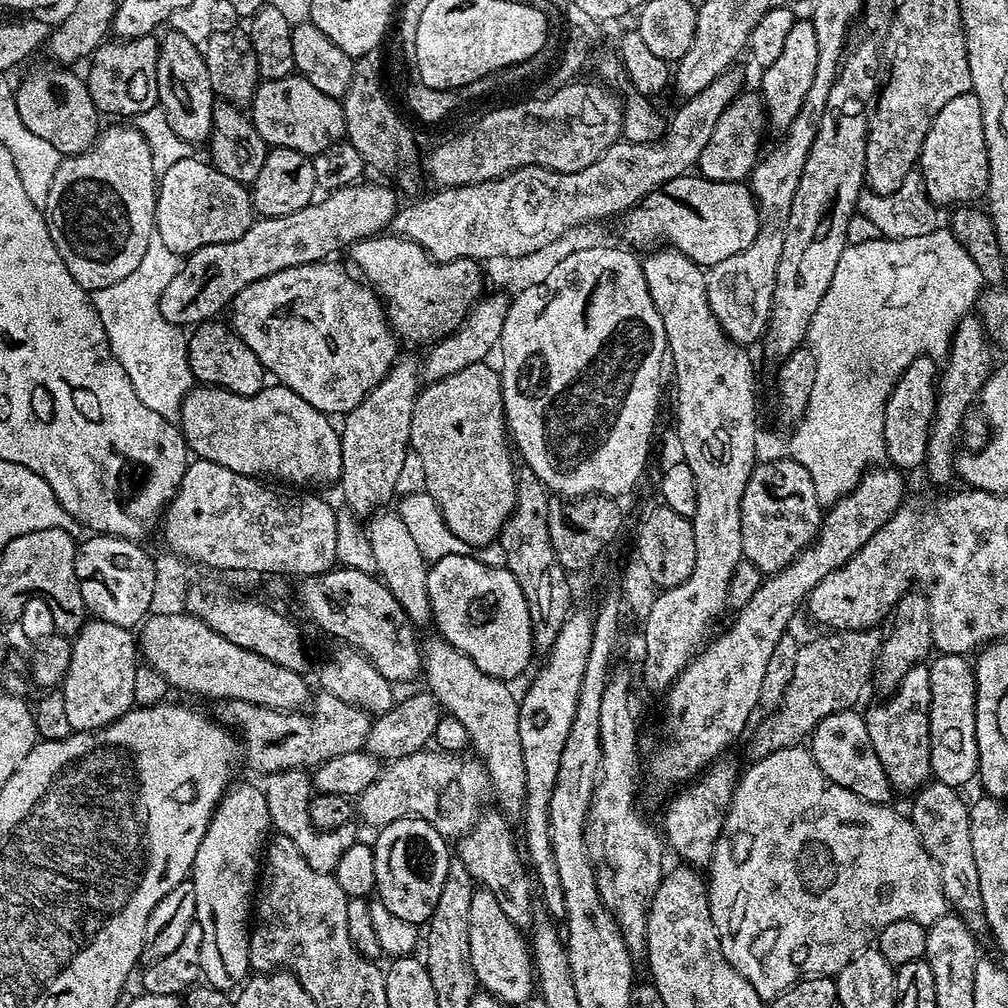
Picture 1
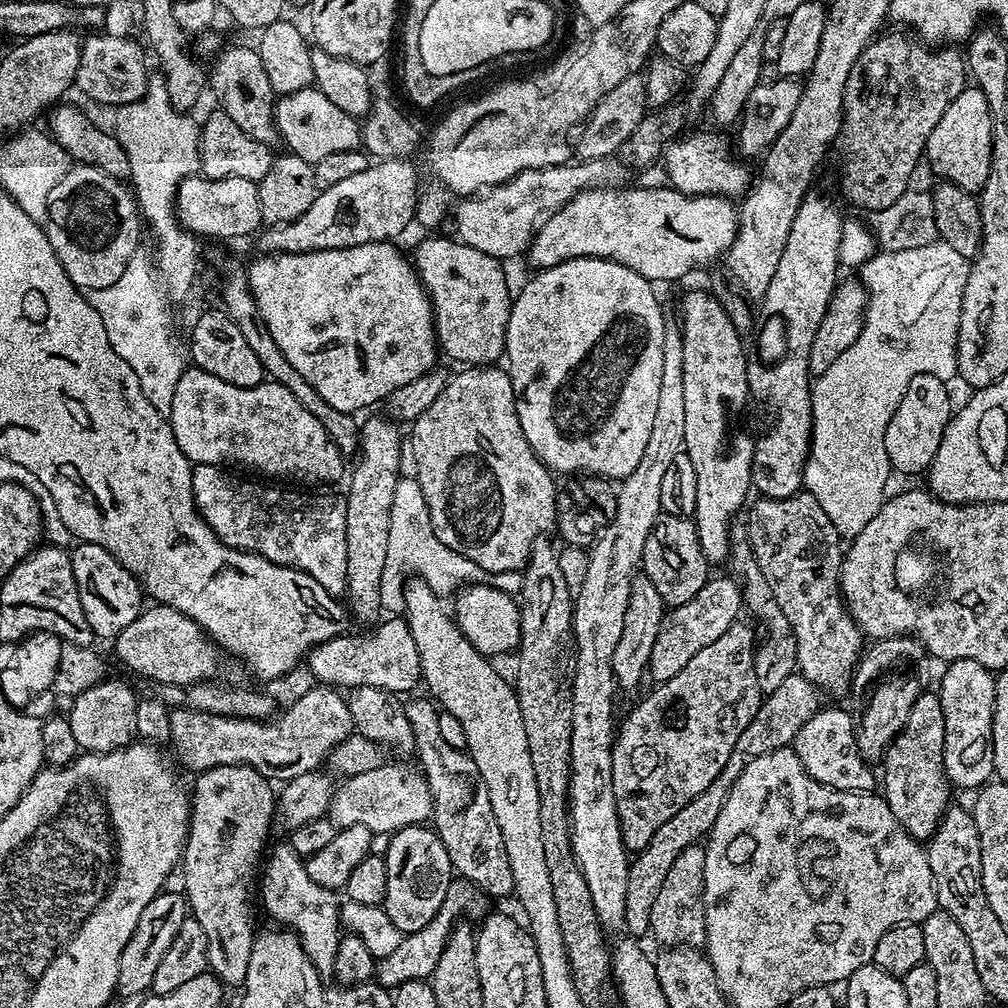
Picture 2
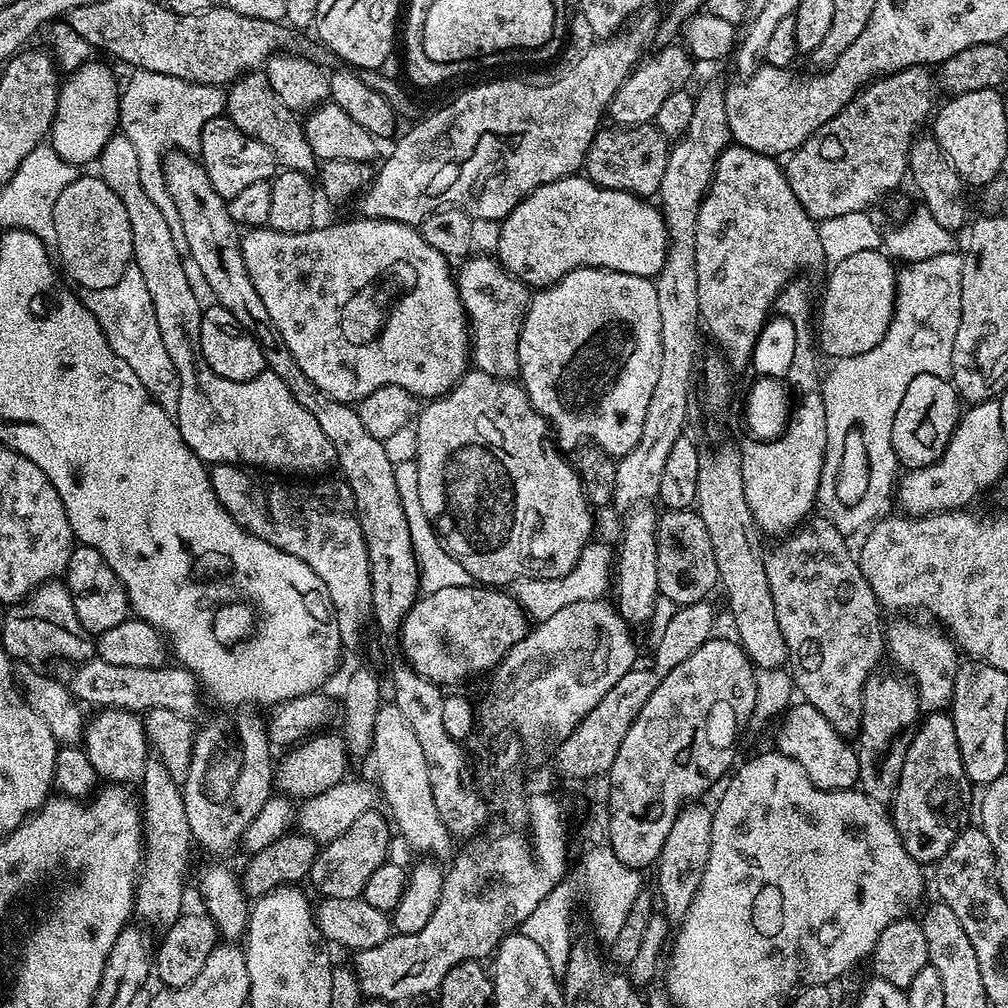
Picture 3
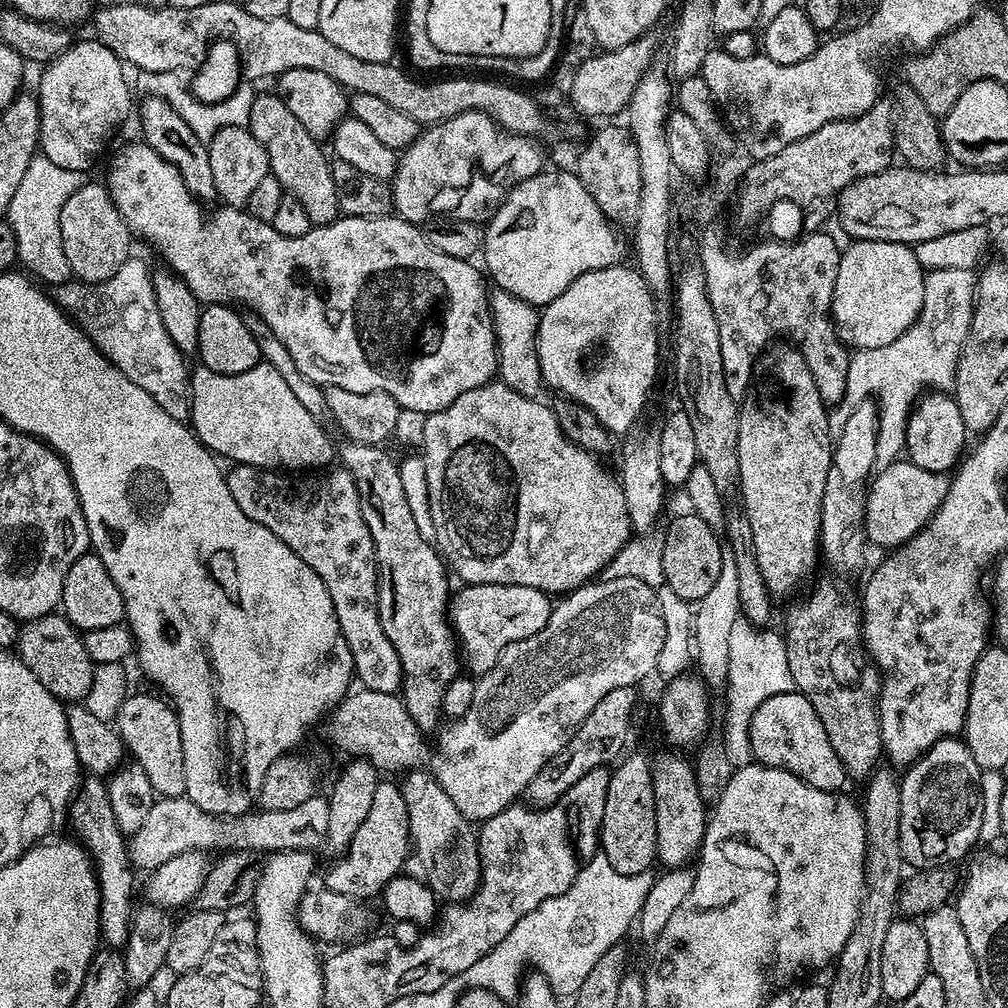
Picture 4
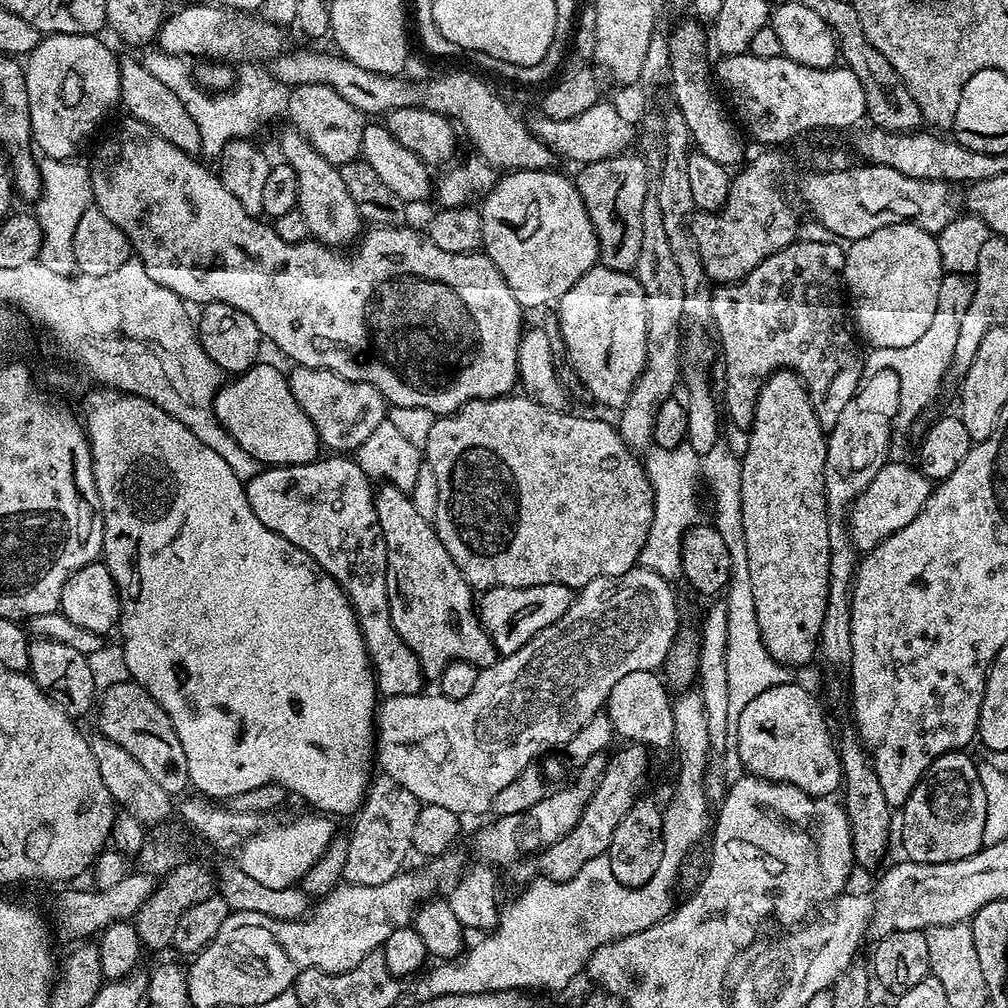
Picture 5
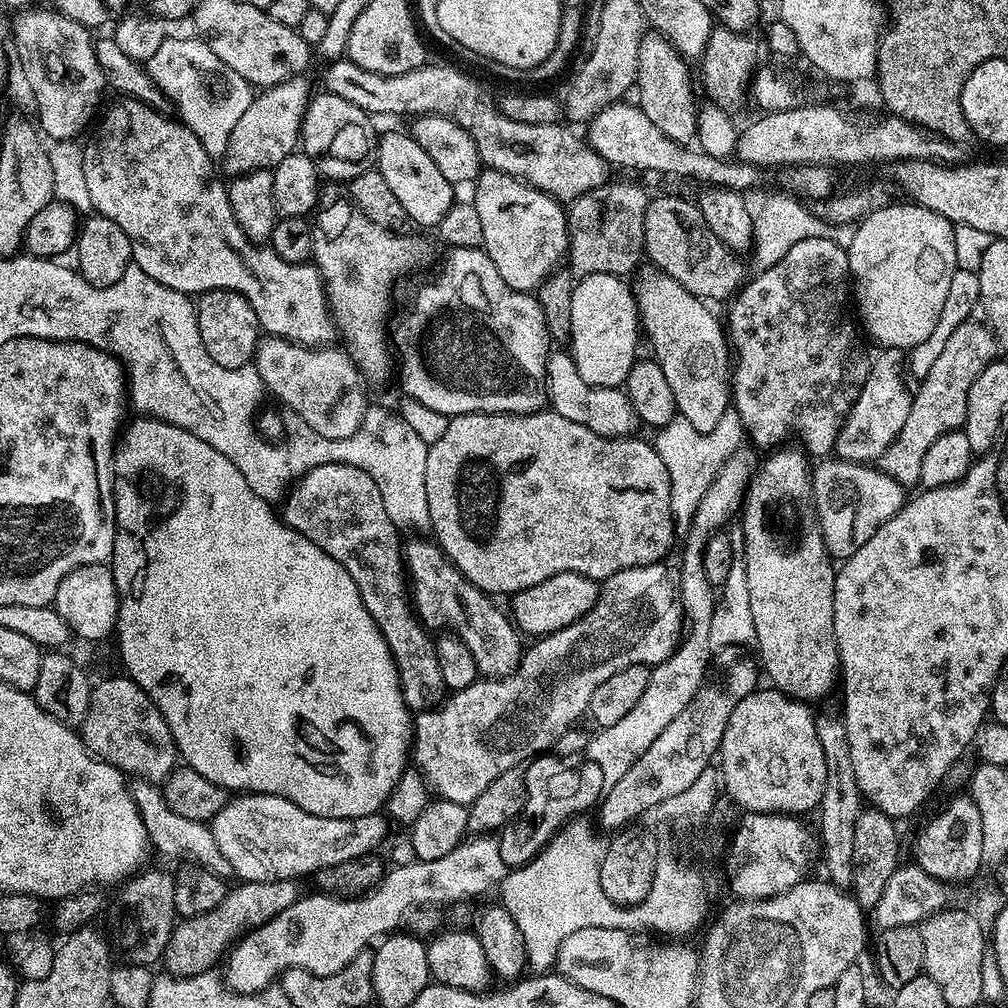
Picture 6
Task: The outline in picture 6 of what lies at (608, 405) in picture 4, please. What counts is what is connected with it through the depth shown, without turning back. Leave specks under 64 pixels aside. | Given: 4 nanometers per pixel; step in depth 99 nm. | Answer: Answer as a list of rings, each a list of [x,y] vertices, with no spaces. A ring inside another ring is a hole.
[[[590,274],[573,287],[570,302],[570,355],[578,374],[590,386],[620,388],[638,359],[636,339],[642,336],[636,293],[627,279]]]

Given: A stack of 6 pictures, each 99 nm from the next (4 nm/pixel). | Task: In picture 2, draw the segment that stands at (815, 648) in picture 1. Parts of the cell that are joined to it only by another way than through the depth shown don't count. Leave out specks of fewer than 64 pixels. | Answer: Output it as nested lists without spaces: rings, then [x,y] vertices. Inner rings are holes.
[[[799,674],[786,678],[786,682],[778,686],[778,690],[767,693],[760,701],[758,714],[750,718],[750,726],[746,726],[738,742],[734,742],[734,750],[730,750],[730,758],[726,758],[722,774],[718,774],[718,778],[714,778],[714,782],[710,782],[710,786],[706,786],[702,794],[686,802],[686,806],[682,806],[682,810],[678,810],[674,818],[662,822],[662,826],[658,826],[654,838],[650,838],[648,845],[631,857],[626,878],[623,923],[623,927],[628,928],[629,933],[641,934],[640,932],[649,931],[650,910],[654,906],[654,898],[658,898],[658,894],[662,891],[662,882],[666,882],[666,874],[670,871],[674,858],[678,858],[682,850],[686,850],[712,831],[714,822],[718,822],[718,814],[722,814],[722,806],[730,790],[734,790],[734,782],[738,782],[742,770],[746,770],[746,766],[750,766],[754,758],[762,758],[762,754],[770,754],[779,748],[789,747],[795,741],[798,730],[802,730],[802,726],[810,722],[813,714],[820,711],[822,707],[820,696],[822,697],[821,689],[815,688],[805,676]]]

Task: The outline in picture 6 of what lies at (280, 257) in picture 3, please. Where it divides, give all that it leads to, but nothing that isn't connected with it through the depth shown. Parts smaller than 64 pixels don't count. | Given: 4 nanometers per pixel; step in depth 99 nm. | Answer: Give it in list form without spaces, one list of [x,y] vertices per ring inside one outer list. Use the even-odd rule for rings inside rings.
[[[120,98],[117,101],[117,104],[104,117],[102,117],[103,115],[99,117],[99,120],[101,119],[100,129],[89,138],[88,144],[83,145],[86,194],[90,194],[92,212],[110,218],[110,222],[114,222],[114,226],[119,226],[122,234],[126,234],[126,238],[130,238],[132,263],[137,264],[142,270],[146,270],[146,274],[150,274],[150,278],[154,278],[154,282],[162,282],[162,286],[170,286],[170,290],[189,294],[199,294],[210,290],[230,290],[242,294],[246,298],[246,302],[250,302],[254,314],[258,314],[260,327],[268,336],[280,336],[292,344],[302,344],[305,348],[331,345],[335,341],[332,339],[337,339],[338,329],[332,319],[332,311],[328,309],[328,296],[324,293],[324,280],[320,277],[315,263],[286,262],[282,258],[278,258],[278,254],[274,254],[271,246],[261,246],[244,233],[242,226],[238,226],[238,218],[234,218],[234,210],[230,206],[225,181],[223,179],[220,181],[216,177],[216,168],[212,165],[215,164],[213,157],[206,154],[202,142],[198,142],[196,135],[186,125],[181,124],[179,119],[172,117],[171,120],[170,117],[164,116],[168,114],[165,114],[161,109],[152,108],[140,100]],[[454,248],[447,253],[449,256],[445,258],[444,265],[440,268],[440,273],[433,280],[428,280],[416,292],[416,297],[412,300],[412,312],[405,314],[404,318],[397,322],[396,329],[391,329],[390,344],[394,349],[394,356],[400,359],[400,388],[404,391],[403,395],[409,400],[416,400],[422,406],[430,406],[430,410],[438,410],[438,414],[449,418],[461,416],[467,412],[507,412],[509,414],[523,414],[526,412],[539,412],[546,404],[546,369],[548,367],[548,353],[550,351],[550,337],[546,330],[546,318],[542,318],[542,306],[536,301],[535,295],[527,292],[519,292],[510,286],[506,286],[506,282],[502,282],[502,274],[498,274],[498,270],[494,266],[494,262],[490,262],[487,252],[483,248]]]

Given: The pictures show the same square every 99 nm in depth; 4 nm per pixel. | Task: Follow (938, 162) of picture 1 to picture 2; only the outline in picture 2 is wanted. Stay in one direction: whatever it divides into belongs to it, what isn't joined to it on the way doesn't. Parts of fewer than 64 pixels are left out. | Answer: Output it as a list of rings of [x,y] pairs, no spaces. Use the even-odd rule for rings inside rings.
[[[965,86],[962,94],[946,106],[946,114],[938,118],[938,126],[930,130],[928,147],[926,149],[926,164],[940,175],[941,181],[958,186],[962,190],[973,194],[979,193],[982,186],[986,186],[986,177],[990,175],[990,146],[992,145],[992,111],[986,102],[986,94],[975,86]]]

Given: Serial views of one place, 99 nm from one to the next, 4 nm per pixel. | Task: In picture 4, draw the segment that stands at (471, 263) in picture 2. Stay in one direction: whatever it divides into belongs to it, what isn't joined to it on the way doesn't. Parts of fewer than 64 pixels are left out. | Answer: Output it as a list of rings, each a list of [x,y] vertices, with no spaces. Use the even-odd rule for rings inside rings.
[[[493,291],[490,296],[492,324],[496,328],[496,363],[499,379],[510,390],[523,396],[539,397],[542,389],[540,362],[536,349],[536,332],[540,328],[540,312],[514,294]]]

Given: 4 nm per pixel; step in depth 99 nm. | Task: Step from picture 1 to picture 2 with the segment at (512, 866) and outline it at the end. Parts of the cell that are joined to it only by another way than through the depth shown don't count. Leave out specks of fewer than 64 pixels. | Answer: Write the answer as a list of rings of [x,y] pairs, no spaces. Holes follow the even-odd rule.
[[[431,699],[407,701],[403,707],[413,731],[414,756],[420,759],[418,768],[432,795],[430,820],[434,831],[442,838],[442,846],[446,846],[450,854],[455,875],[476,885],[481,893],[511,897],[516,890],[514,874],[510,874],[502,830],[498,830],[498,822],[490,806],[490,794],[486,790],[486,782],[482,782],[478,766],[465,749],[450,746],[450,742],[442,738],[438,726],[440,712]]]

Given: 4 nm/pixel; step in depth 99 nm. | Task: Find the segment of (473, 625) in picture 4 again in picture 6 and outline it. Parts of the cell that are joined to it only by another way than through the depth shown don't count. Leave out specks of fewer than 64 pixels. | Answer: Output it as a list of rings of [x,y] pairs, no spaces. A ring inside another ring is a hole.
[[[554,574],[554,578],[546,578],[546,582],[538,582],[538,586],[530,586],[511,597],[510,619],[525,637],[549,636],[551,632],[560,632],[578,622],[578,618],[582,618],[582,614],[589,612],[594,602],[598,602],[599,593],[600,584],[582,574]]]

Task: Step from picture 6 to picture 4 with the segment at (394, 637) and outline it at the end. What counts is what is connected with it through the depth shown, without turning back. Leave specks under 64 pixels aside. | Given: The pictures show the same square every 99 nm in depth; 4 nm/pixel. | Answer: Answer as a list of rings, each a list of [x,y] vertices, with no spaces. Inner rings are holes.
[[[237,464],[229,467],[229,469],[227,469],[226,472],[226,479],[230,486],[230,494],[234,494],[234,502],[238,506],[238,510],[242,510],[242,514],[246,514],[246,518],[251,523],[262,526],[265,532],[272,533],[275,539],[286,542],[286,546],[290,550],[294,550],[294,554],[298,558],[302,558],[305,569],[314,574],[318,574],[318,578],[322,578],[326,590],[334,602],[334,614],[338,618],[338,626],[342,630],[342,638],[346,638],[346,646],[350,646],[352,670],[355,679],[359,681],[363,687],[374,690],[378,694],[390,694],[391,692],[399,693],[404,682],[402,662],[398,662],[398,650],[394,650],[394,646],[390,646],[390,638],[386,638],[386,630],[382,630],[382,622],[380,621],[380,615],[378,614],[378,586],[380,585],[380,573],[376,566],[376,547],[374,546],[374,538],[370,538],[370,530],[366,526],[366,518],[362,518],[360,499],[358,498],[358,486],[354,486],[354,478],[352,475],[343,470],[337,470],[337,472],[332,472],[333,470],[324,470],[319,474],[304,474],[299,476],[296,474],[285,474],[279,470],[255,468],[249,464]]]

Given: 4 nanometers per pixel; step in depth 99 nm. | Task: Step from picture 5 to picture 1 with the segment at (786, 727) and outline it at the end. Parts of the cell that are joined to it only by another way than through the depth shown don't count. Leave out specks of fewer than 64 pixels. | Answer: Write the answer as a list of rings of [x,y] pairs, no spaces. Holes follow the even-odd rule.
[[[856,710],[830,714],[830,718],[822,718],[818,726],[812,731],[810,737],[810,751],[818,770],[830,778],[838,786],[858,794],[858,798],[866,798],[866,802],[875,804],[888,804],[894,793],[890,782],[886,778],[886,770],[882,770],[882,762],[878,762],[878,754],[874,754],[874,742],[870,742],[870,730],[866,730],[864,716]]]

